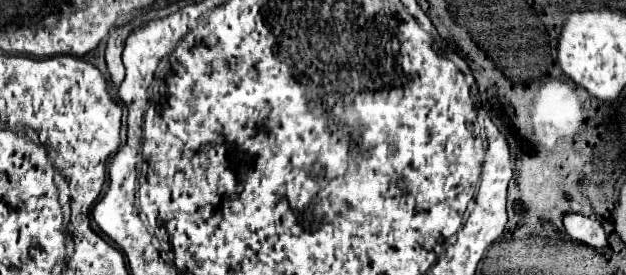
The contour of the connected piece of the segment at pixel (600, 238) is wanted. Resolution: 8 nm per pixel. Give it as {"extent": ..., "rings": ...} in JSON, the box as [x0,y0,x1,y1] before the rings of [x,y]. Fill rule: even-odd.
{"extent":[563,214,607,248],"rings":[[[567,214],[563,218],[563,224],[565,224],[567,234],[573,240],[587,244],[591,248],[607,246],[607,234],[597,218],[589,218],[589,216],[581,216],[581,214]]]}

